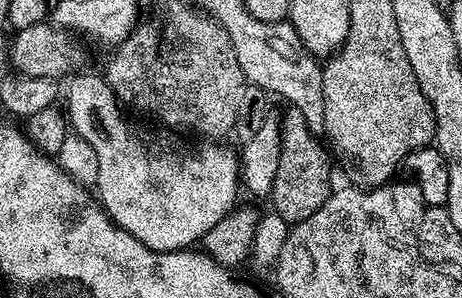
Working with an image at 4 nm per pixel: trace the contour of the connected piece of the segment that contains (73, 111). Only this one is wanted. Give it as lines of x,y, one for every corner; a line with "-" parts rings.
78,72
73,75
65,83
64,86
64,113
68,119
68,126
73,133
78,134
84,140
88,140
88,144
92,144
92,148
96,152
97,175
96,175
96,197
106,215
114,221
120,228
124,228
124,232
128,232
132,236
136,236
136,240
140,240
140,244
144,244
153,250
184,250
193,247
195,244
201,243
203,236
208,232
212,232
213,226
218,221
224,220
224,216
228,216
228,212
234,209
239,201
238,190
240,191
240,158
237,153
234,154
223,143
218,140
194,140
191,146
182,146
183,135
178,132
162,132
166,134
153,134
146,126
137,126
134,122
126,119
127,111
119,102
114,89
106,83
105,77
101,73
98,74
82,74

